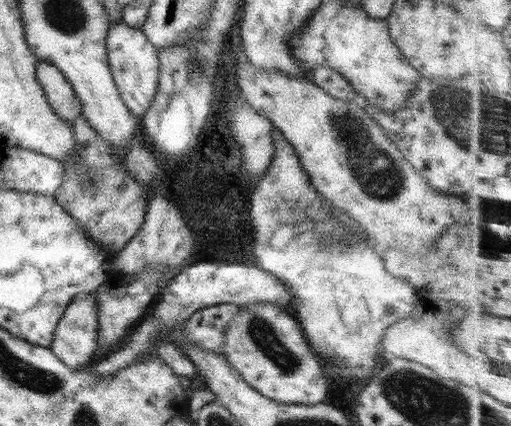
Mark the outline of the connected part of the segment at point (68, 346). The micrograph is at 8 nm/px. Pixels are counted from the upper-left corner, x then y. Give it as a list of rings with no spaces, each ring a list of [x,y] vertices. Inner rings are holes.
[[[96,291],[76,296],[68,303],[64,314],[60,317],[52,343],[48,348],[63,364],[76,371],[89,368],[93,363],[91,362],[92,355],[99,349],[98,328],[100,325],[98,325]]]

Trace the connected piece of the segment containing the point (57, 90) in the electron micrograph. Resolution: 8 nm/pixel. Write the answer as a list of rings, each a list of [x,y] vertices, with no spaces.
[[[38,61],[35,65],[36,77],[44,87],[48,103],[54,107],[58,116],[73,123],[82,112],[82,103],[76,97],[72,83],[66,79],[60,68],[48,61]]]

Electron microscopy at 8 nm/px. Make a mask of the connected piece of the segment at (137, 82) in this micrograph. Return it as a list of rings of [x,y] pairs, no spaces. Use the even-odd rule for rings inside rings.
[[[124,22],[110,23],[109,39],[111,41],[107,42],[106,51],[112,79],[128,110],[142,116],[152,104],[159,87],[159,50],[146,39],[142,28],[131,27]]]

